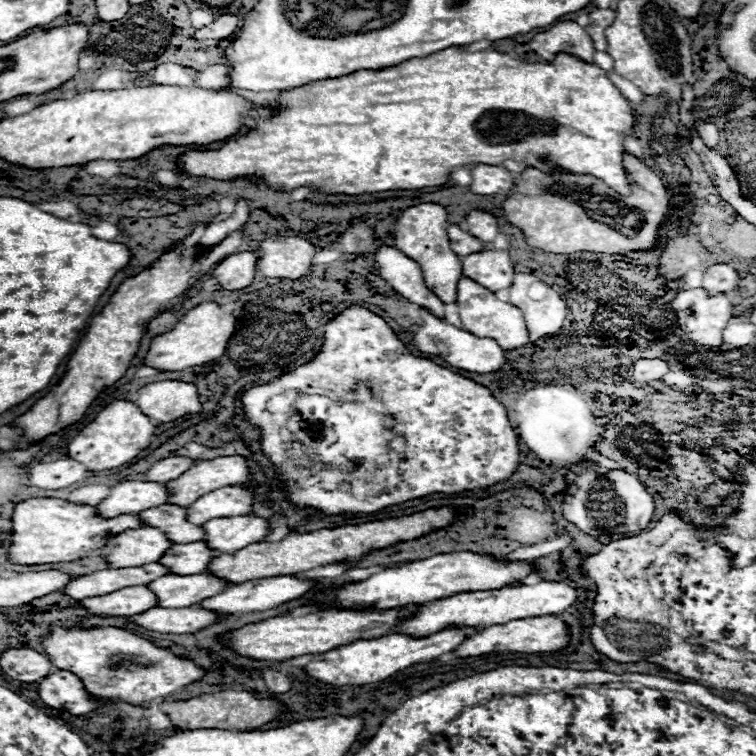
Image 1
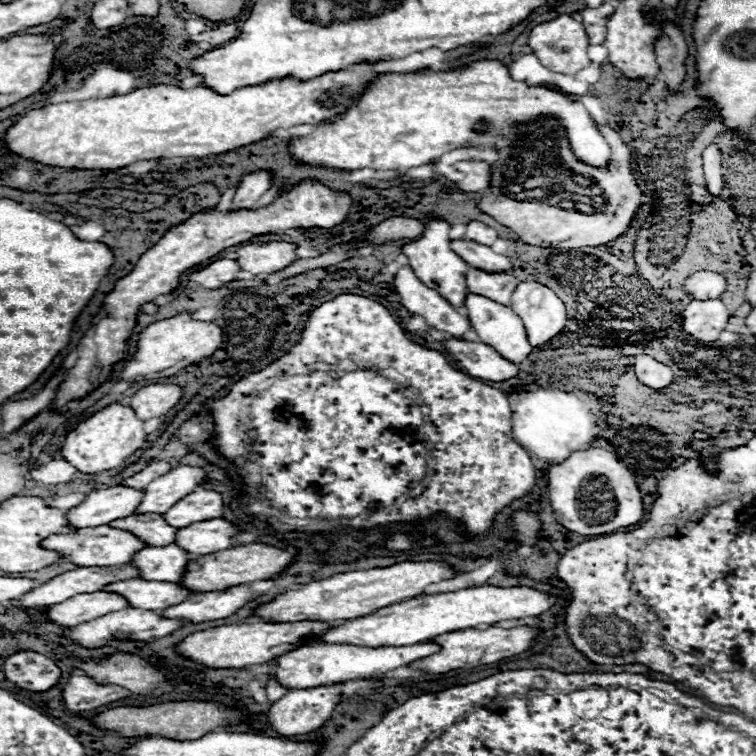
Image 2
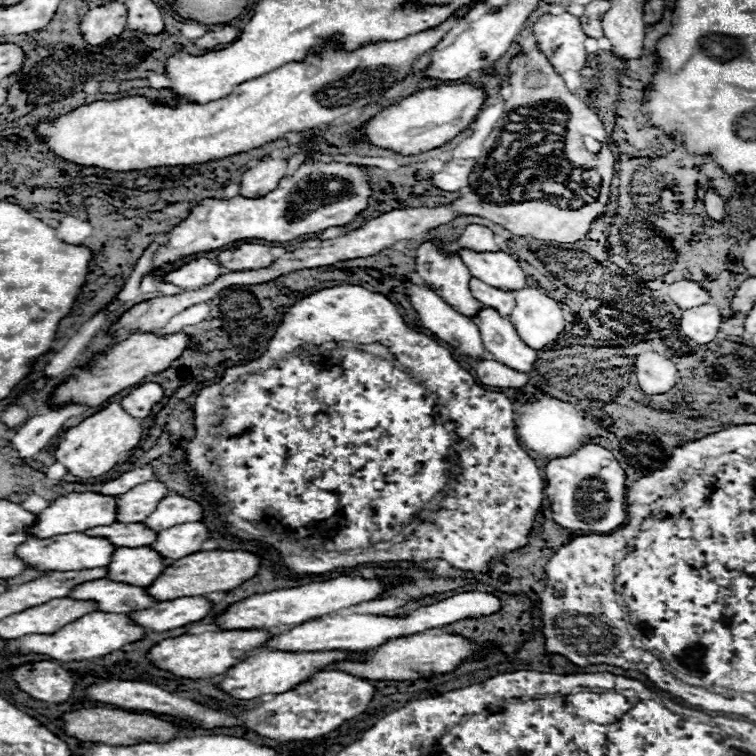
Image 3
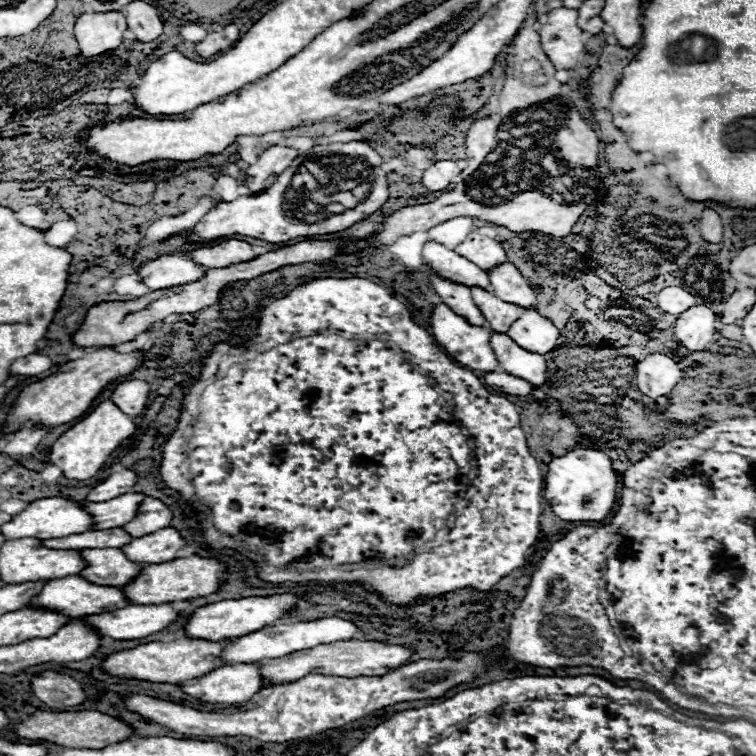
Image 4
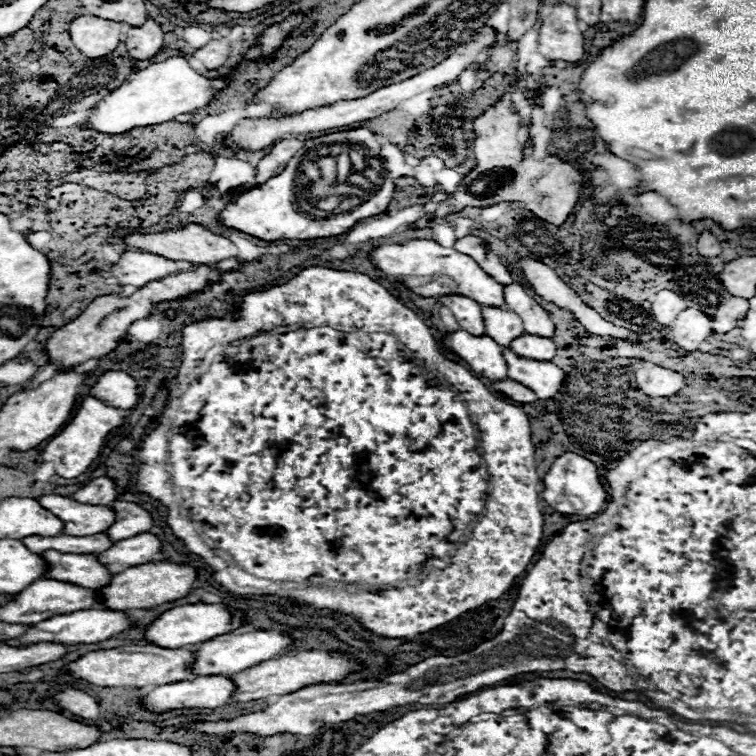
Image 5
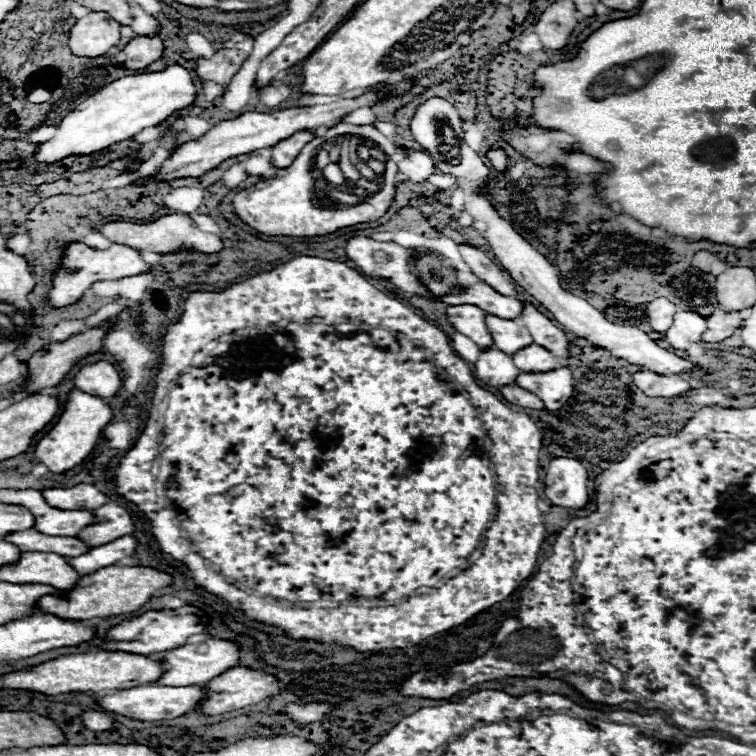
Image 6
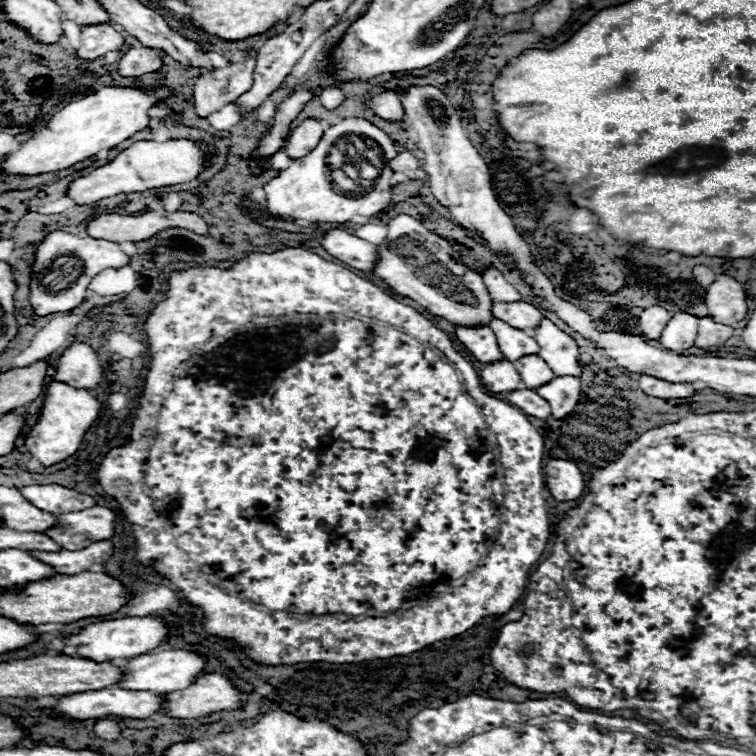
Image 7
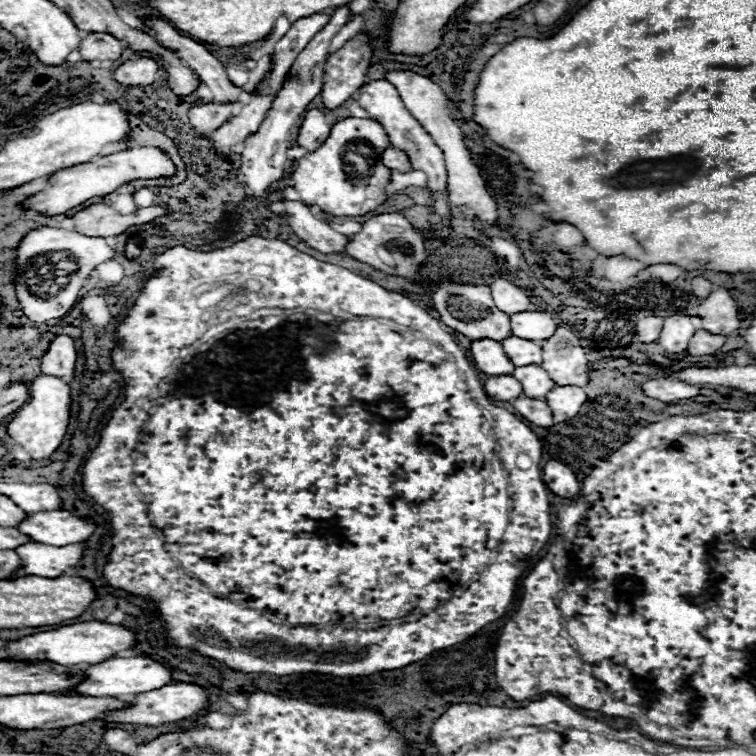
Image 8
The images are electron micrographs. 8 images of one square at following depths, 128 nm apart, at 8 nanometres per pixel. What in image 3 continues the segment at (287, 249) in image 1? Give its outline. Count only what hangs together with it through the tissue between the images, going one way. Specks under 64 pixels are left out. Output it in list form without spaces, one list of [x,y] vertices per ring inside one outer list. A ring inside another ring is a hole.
[[[242,242],[238,248],[222,250],[218,262],[226,270],[252,270],[252,268],[268,268],[276,256],[272,256],[270,246]]]

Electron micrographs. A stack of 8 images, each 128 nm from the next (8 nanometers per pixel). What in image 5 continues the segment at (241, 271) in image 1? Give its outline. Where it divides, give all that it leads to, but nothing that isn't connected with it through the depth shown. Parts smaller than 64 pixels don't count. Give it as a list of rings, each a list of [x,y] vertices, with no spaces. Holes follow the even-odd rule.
[[[130,250],[120,256],[120,264],[112,266],[112,276],[120,280],[120,284],[134,284],[142,288],[148,282],[162,280],[166,276],[182,272],[176,262],[158,256],[158,254],[148,254],[140,250]]]

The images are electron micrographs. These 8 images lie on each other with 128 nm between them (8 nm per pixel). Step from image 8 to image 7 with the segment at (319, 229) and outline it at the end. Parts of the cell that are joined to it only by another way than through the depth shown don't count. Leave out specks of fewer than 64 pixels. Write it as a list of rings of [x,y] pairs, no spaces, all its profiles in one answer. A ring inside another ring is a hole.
[[[328,230],[324,234],[322,246],[334,258],[368,274],[374,274],[374,268],[380,260],[380,250],[376,244],[370,244],[346,230]]]

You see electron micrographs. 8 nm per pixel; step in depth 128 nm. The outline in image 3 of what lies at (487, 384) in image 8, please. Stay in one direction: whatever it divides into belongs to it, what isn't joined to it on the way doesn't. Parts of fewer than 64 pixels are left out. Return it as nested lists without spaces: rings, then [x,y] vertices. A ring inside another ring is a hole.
[[[410,280],[404,282],[406,284],[406,294],[410,298],[410,304],[412,308],[418,312],[420,316],[420,324],[424,328],[428,328],[434,336],[446,340],[450,346],[462,350],[460,354],[462,356],[468,356],[468,358],[482,358],[486,352],[484,352],[484,344],[480,340],[480,332],[478,332],[478,326],[472,322],[472,318],[456,312],[450,304],[446,304],[432,288],[424,288],[424,286],[418,286]]]

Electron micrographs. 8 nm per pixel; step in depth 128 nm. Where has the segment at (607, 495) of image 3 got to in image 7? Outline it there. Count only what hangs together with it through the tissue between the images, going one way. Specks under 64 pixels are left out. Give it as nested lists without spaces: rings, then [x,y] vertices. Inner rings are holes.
[[[550,460],[544,468],[544,480],[554,500],[572,502],[584,494],[584,476],[570,460]]]

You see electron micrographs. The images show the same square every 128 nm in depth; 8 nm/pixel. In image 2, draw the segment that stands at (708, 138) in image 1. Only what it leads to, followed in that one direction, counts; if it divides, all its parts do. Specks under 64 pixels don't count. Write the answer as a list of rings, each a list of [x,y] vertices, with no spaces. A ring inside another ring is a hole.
[[[710,144],[708,148],[704,148],[702,158],[704,158],[706,180],[710,180],[710,178],[722,180],[722,174],[720,174],[720,170],[722,170],[722,154],[720,154],[718,144]]]

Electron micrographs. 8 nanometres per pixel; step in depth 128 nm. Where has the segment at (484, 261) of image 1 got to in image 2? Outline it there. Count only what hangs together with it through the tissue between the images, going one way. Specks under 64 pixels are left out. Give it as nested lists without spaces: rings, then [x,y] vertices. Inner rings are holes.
[[[470,268],[466,276],[468,290],[490,300],[496,300],[504,306],[510,306],[510,296],[518,284],[512,272],[484,272],[478,268]]]

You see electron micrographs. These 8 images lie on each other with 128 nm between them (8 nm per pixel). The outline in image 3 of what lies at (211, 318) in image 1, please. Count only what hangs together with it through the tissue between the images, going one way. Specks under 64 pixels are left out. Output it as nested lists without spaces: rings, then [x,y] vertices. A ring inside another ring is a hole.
[[[140,332],[132,334],[128,340],[122,340],[120,344],[112,346],[106,354],[94,356],[92,364],[84,370],[76,370],[68,382],[64,382],[54,394],[52,402],[54,404],[90,404],[98,406],[106,402],[106,398],[130,390],[138,386],[148,374],[158,374],[164,372],[172,366],[174,360],[182,356],[182,352],[188,348],[190,338],[184,332],[172,334],[168,338],[160,338],[154,332]]]

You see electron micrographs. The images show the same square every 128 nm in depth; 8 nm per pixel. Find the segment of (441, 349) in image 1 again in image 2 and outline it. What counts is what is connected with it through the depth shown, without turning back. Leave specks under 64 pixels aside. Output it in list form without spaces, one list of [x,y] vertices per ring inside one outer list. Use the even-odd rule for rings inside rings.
[[[444,338],[440,342],[452,360],[458,362],[472,378],[502,382],[518,374],[516,364],[502,358],[492,346],[484,342],[468,342],[462,338]]]

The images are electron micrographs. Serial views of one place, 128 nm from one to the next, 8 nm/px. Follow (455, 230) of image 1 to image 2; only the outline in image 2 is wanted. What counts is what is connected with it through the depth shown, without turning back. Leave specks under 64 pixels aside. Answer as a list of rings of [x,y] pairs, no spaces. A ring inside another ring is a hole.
[[[452,240],[452,250],[464,258],[472,268],[482,268],[482,270],[512,270],[512,264],[506,256],[492,252],[492,248],[484,244],[476,244],[470,240]]]

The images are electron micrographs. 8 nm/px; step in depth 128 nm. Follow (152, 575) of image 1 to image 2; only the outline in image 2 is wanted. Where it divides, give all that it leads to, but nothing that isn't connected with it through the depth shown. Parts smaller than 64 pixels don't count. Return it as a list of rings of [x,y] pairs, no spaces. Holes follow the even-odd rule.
[[[134,566],[76,568],[76,570],[64,572],[56,578],[40,584],[38,588],[28,592],[14,604],[18,604],[20,608],[38,608],[38,606],[60,604],[76,594],[100,592],[100,590],[104,590],[104,586],[108,586],[112,582],[130,580],[130,578],[138,578],[138,576],[140,576],[140,570]]]

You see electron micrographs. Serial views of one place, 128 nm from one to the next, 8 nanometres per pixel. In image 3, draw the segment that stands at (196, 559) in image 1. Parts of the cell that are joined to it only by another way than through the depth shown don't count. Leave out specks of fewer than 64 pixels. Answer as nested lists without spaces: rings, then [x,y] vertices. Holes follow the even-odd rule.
[[[148,546],[118,548],[112,556],[110,580],[120,580],[132,586],[150,586],[168,566],[168,560]]]

